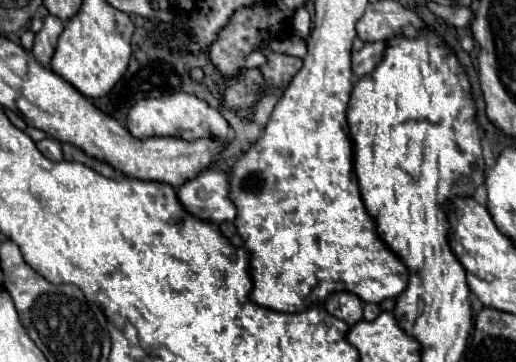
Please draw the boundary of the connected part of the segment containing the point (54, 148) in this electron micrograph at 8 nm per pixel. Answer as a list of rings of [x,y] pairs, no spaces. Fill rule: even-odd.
[[[45,137],[43,141],[37,143],[37,149],[39,149],[47,159],[51,159],[51,161],[61,161],[61,159],[63,159],[63,155],[61,155],[61,143],[59,143],[57,139]]]

